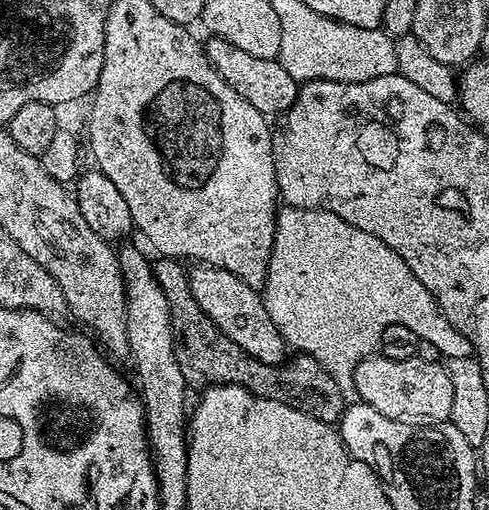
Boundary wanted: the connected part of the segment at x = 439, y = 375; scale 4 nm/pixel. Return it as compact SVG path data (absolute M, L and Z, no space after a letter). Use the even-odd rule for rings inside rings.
M371 356L362 359L355 368L354 387L361 401L376 408L380 416L388 416L392 420L414 422L417 426L432 426L447 421L452 412L452 380L448 380L448 372L442 362L425 362L419 358L388 360L381 356Z

